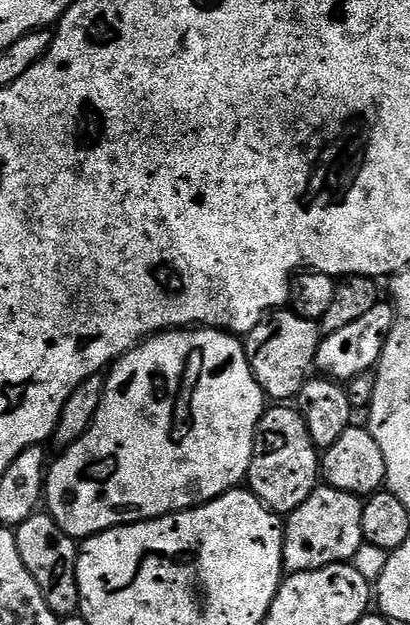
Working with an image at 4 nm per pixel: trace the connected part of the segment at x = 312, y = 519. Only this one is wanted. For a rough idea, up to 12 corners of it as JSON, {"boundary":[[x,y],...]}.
{"boundary":[[318,485],[284,519],[289,574],[352,563],[358,495]]}

